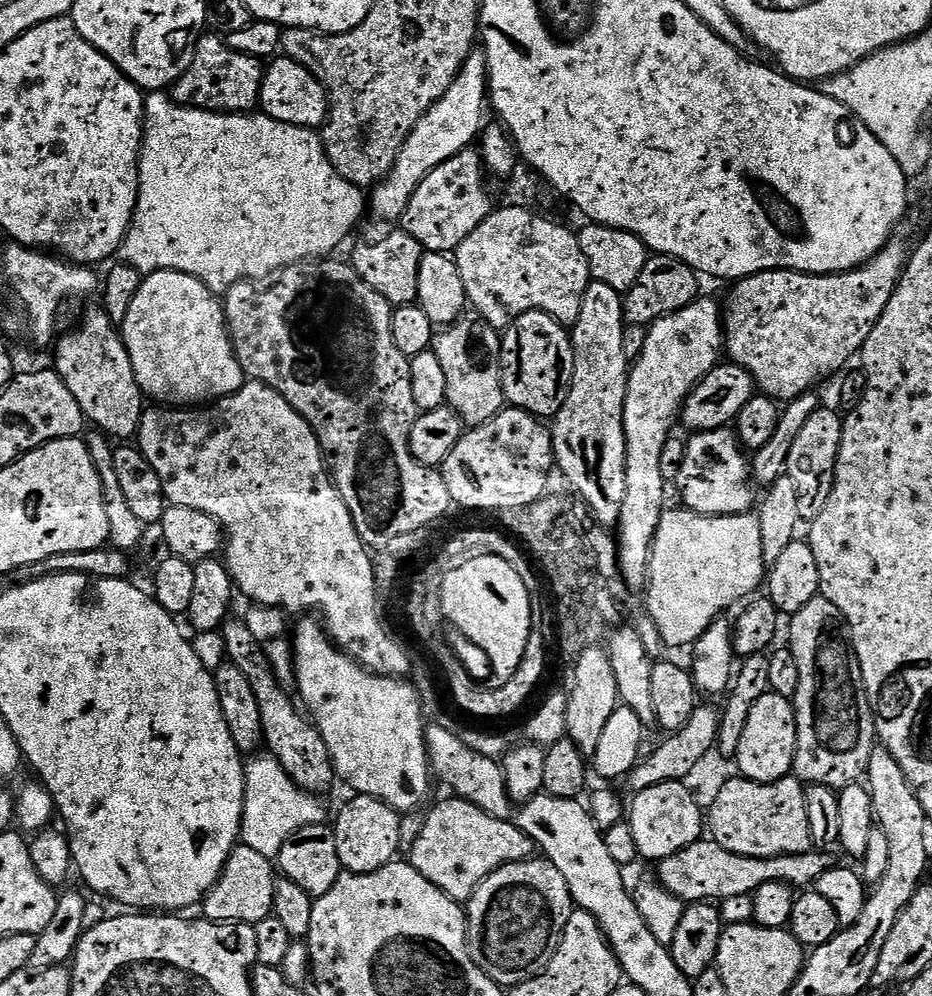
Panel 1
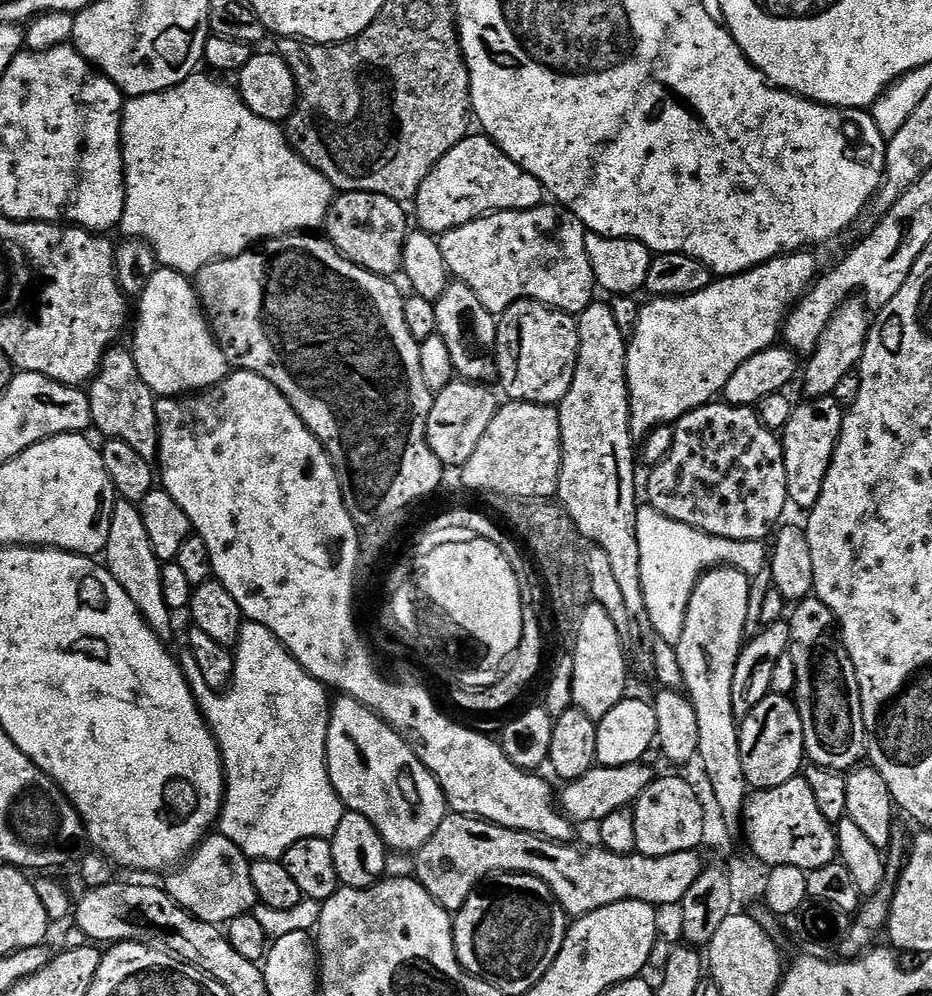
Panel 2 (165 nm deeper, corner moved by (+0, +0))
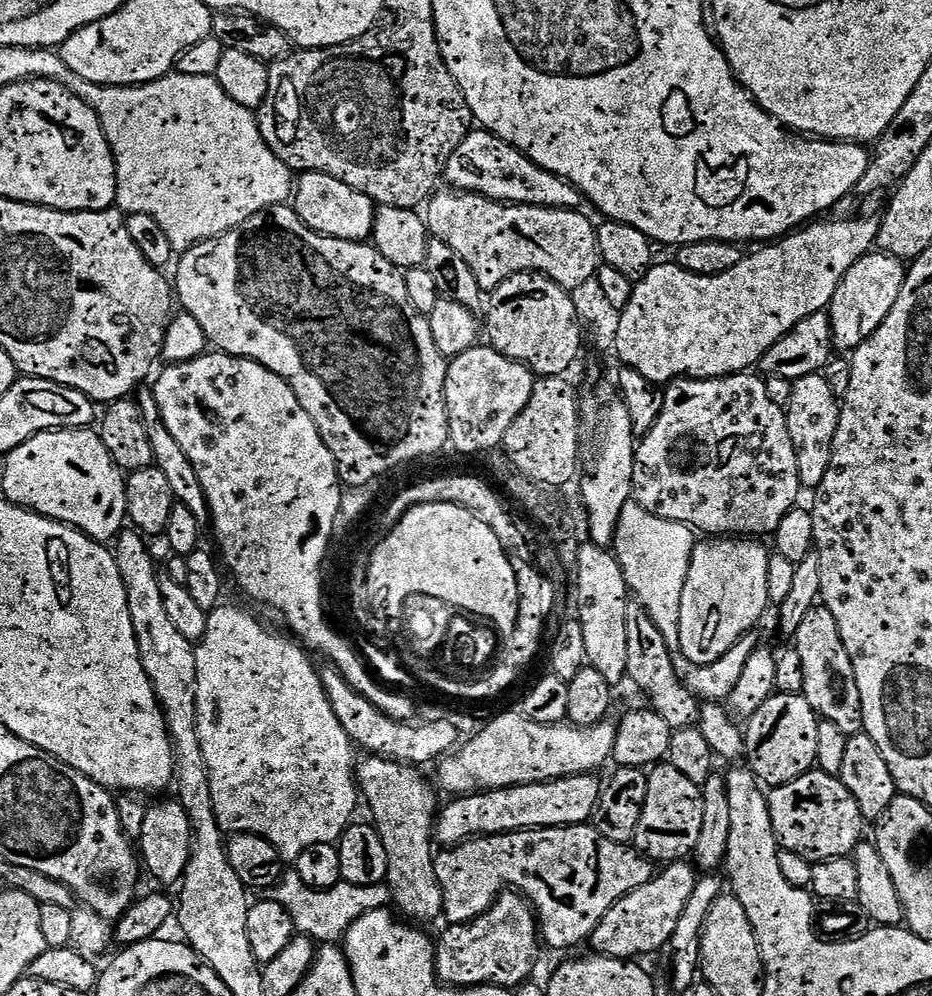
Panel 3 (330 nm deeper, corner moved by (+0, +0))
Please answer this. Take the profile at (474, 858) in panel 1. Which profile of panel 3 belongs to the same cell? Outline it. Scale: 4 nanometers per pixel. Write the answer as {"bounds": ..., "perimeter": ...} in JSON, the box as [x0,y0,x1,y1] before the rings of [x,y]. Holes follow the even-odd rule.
{"bounds":[435,823,654,948],"perimeter":[[[591,823],[586,824],[565,824],[562,828],[532,828],[529,832],[501,832],[498,836],[477,836],[473,839],[464,841],[463,844],[448,846],[443,849],[444,853],[435,857],[436,866],[436,885],[440,887],[442,894],[443,919],[448,919],[449,925],[454,924],[470,924],[481,912],[485,911],[491,905],[492,901],[500,895],[501,892],[509,888],[515,890],[528,897],[537,917],[538,931],[542,937],[543,943],[548,944],[552,948],[572,948],[575,944],[580,944],[589,939],[592,931],[602,922],[602,918],[606,918],[606,914],[612,909],[620,899],[626,894],[630,894],[634,890],[638,890],[638,886],[646,886],[646,882],[650,882],[654,877],[654,864],[647,856],[640,855],[635,847],[626,844],[615,844],[610,842],[610,838],[602,838],[602,834],[598,834],[598,830],[593,828]]]}

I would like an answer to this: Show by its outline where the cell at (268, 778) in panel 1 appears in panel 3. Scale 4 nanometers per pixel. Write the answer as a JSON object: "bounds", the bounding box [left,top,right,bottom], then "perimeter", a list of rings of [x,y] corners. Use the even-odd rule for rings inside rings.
{"bounds":[195,606,358,862],"perimeter":[[[217,606],[212,609],[208,618],[208,629],[203,641],[195,645],[196,650],[196,733],[200,739],[200,749],[204,755],[204,764],[208,767],[208,785],[214,802],[214,814],[220,823],[220,830],[225,834],[245,832],[266,838],[278,850],[280,859],[295,862],[306,850],[319,844],[336,844],[340,837],[353,823],[358,804],[358,781],[354,771],[354,745],[342,730],[342,722],[334,714],[334,706],[330,706],[330,698],[320,681],[320,672],[311,664],[309,653],[299,643],[291,639],[283,640],[267,632],[254,617],[238,608]]]}

